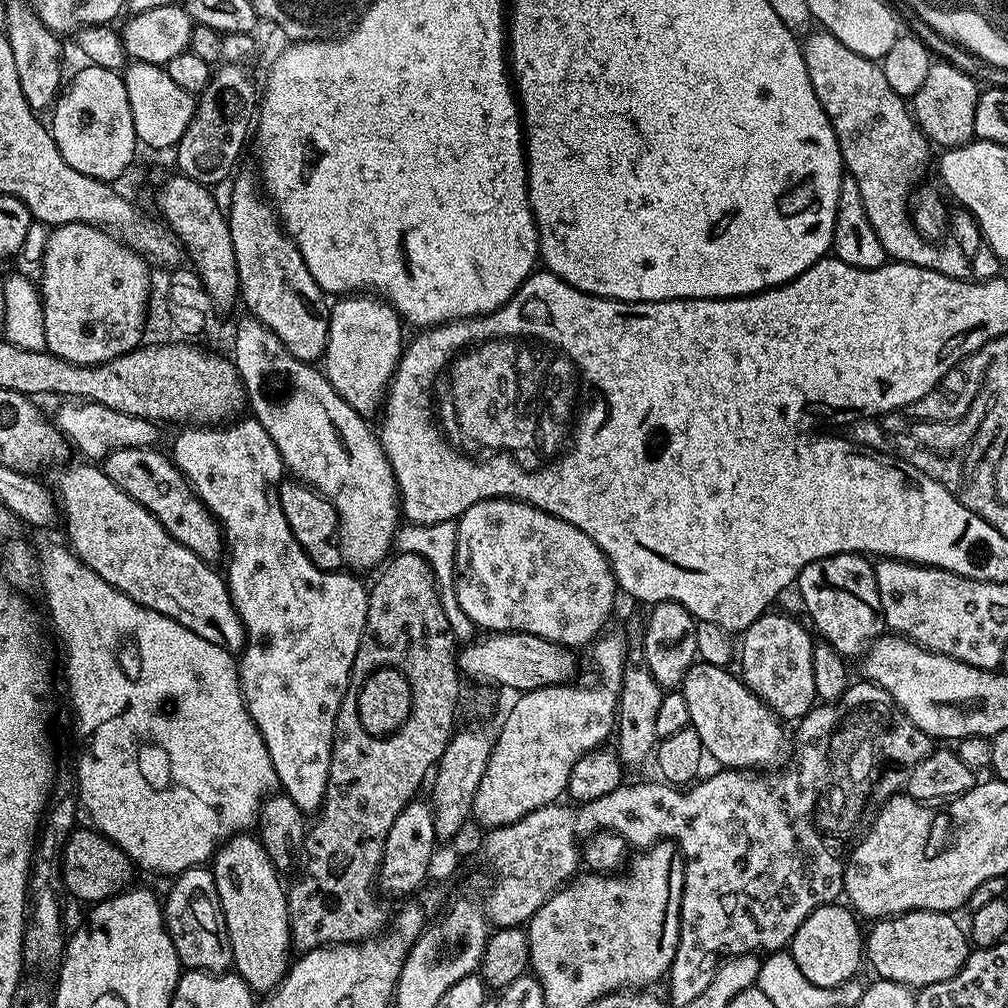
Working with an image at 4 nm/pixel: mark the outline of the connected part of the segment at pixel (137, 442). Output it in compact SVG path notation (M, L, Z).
M68 398L56 408L54 423L56 428L68 440L73 449L81 452L81 457L92 462L103 461L104 458L124 447L151 448L156 444L157 425L151 420L143 420L130 414L122 414L118 410L110 410L110 406L93 404L91 402L77 402Z

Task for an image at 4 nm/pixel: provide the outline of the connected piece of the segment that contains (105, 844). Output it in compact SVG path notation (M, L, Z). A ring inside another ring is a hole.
M91 826L73 828L72 835L64 841L62 867L67 895L77 896L80 900L88 900L87 902L109 900L133 883L134 865L130 857L113 840L107 840Z

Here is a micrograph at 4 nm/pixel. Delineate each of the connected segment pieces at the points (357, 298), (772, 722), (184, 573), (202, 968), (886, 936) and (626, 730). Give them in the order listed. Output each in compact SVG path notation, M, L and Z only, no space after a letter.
M348 294L337 304L331 305L328 313L328 341L322 357L322 371L334 386L337 394L361 416L371 417L371 412L379 413L386 399L389 384L392 383L396 368L400 365L400 354L406 347L406 335L400 327L402 321L395 307L387 299L372 294Z
M697 662L686 670L682 691L686 710L690 710L688 723L698 734L705 753L711 759L713 756L721 769L768 770L785 763L785 725L745 686L735 671Z
M72 462L63 470L57 471L60 473L56 476L56 484L54 483L54 495L62 509L62 528L68 531L67 543L74 555L83 564L90 566L90 570L94 570L98 578L110 582L110 586L114 586L134 602L186 626L186 630L198 634L198 638L206 638L206 642L214 642L214 646L222 646L233 654L239 653L246 643L244 624L232 605L232 599L228 597L225 577L221 573L219 576L211 563L171 537L154 514L144 509L134 498L128 497L107 477L103 467L92 462L80 463L84 464Z
M211 867L187 868L175 877L173 884L176 885L169 890L168 900L166 896L162 907L164 922L181 965L193 972L223 974L229 971L233 967L232 947Z
M904 912L901 916L889 916L875 921L872 929L866 932L866 960L872 963L875 975L881 980L905 984L919 990L934 982L946 982L962 970L970 951L970 936L960 929L957 917L950 912Z
M629 647L622 674L620 701L616 704L616 723L614 725L614 751L620 758L621 765L640 764L653 755L658 743L654 722L658 719L658 706L662 706L665 689L654 682L654 674L644 665L643 647Z

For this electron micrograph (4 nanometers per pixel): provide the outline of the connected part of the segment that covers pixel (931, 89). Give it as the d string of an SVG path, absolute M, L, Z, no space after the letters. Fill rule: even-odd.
M933 62L930 74L926 74L926 82L922 82L922 90L911 97L910 111L920 131L933 145L941 144L944 150L960 148L963 144L971 144L976 135L974 110L977 95L978 84L972 77L947 62Z

